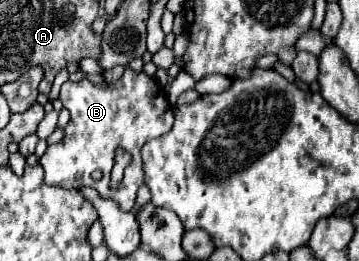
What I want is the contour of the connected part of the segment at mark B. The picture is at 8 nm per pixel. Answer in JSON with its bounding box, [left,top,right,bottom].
[39,67,173,211]

